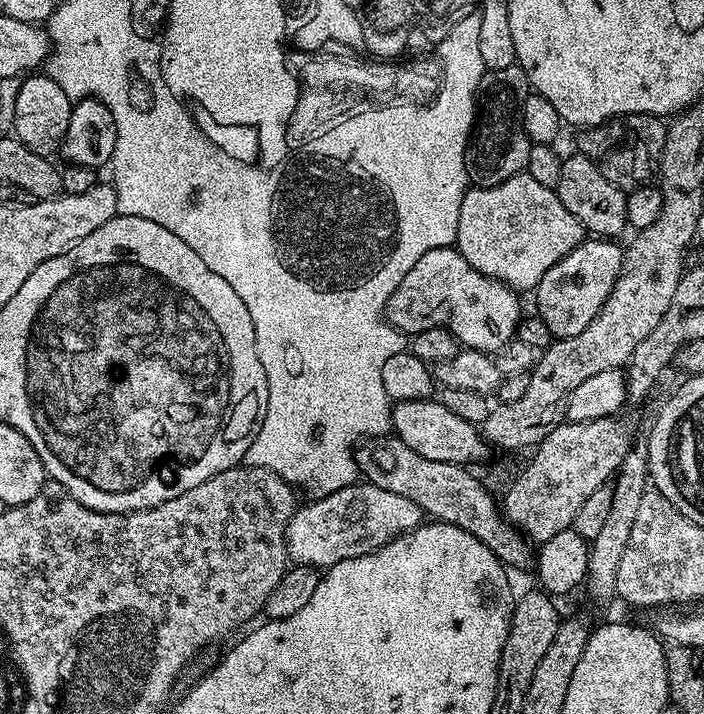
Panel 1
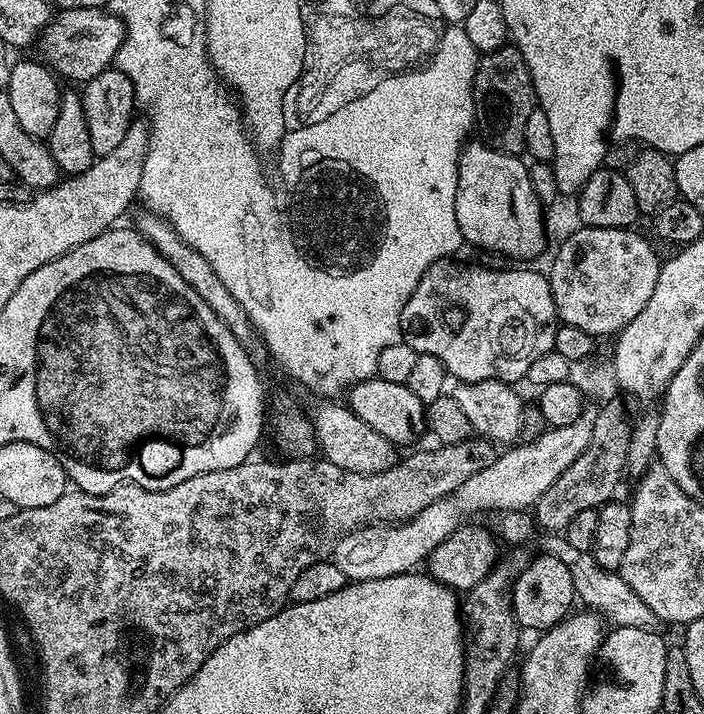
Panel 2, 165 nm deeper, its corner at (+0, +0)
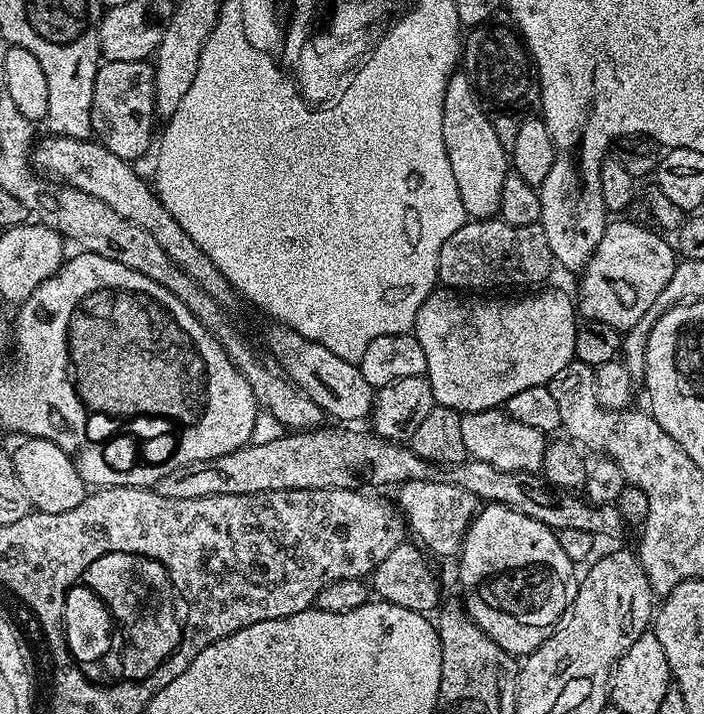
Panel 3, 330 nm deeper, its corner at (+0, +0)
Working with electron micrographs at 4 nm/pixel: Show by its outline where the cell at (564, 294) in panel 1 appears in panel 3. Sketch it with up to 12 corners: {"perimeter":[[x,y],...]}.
{"perimeter":[[605,227],[579,273],[584,320],[633,328],[678,263],[659,231]]}

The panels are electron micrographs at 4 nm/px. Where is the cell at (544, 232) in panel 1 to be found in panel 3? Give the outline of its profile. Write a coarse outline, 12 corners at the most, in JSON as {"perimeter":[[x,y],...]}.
{"perimeter":[[467,76],[446,86],[442,142],[465,217],[499,213],[506,144]]}

